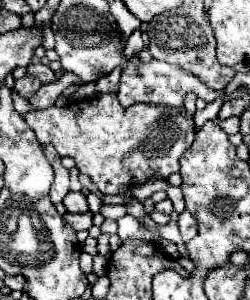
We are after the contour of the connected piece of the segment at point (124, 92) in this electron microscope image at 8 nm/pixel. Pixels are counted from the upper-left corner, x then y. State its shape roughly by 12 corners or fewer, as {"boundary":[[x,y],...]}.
{"boundary":[[153,59],[121,73],[119,103],[181,107],[195,91],[205,103],[221,91],[177,65]]}

